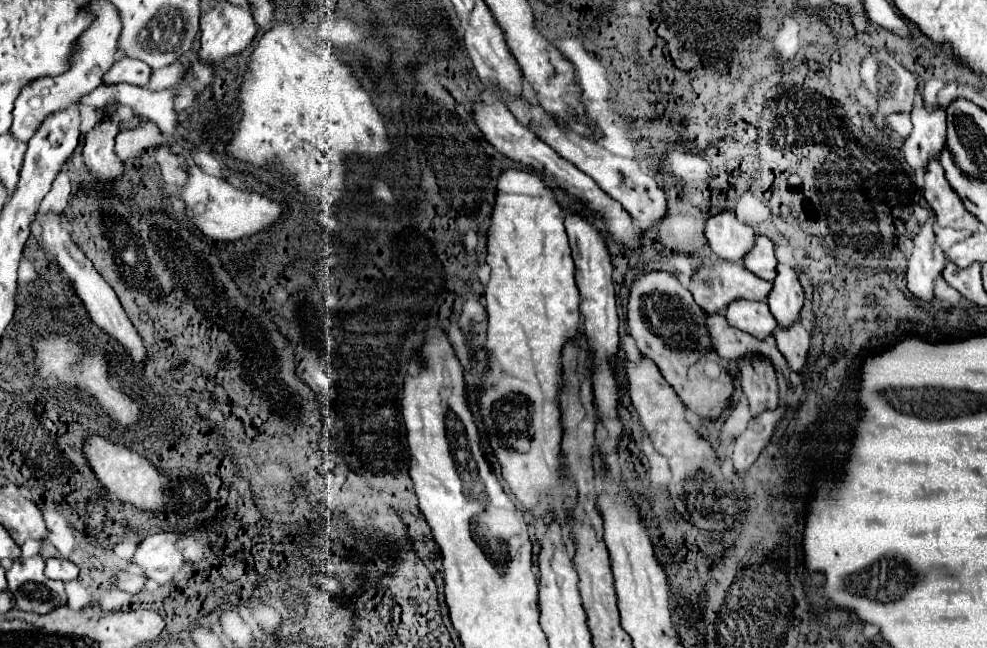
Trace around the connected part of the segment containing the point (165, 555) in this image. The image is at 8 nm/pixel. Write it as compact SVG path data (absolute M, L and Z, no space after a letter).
M159 533L159 535L151 535L147 539L143 539L133 555L133 563L137 567L141 567L145 573L147 573L147 579L149 581L155 581L155 583L167 583L173 579L173 575L185 565L185 559L181 555L181 551L175 547L175 541L181 539L179 533Z

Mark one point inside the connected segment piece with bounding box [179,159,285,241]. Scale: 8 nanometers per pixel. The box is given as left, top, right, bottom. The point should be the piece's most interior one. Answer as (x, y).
(230, 214)

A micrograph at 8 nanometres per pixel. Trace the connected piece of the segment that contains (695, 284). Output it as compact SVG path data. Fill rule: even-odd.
M721 259L713 265L701 265L693 277L691 277L691 283L689 283L689 291L693 293L693 299L699 307L703 307L705 311L725 311L727 303L731 303L733 299L765 299L771 291L771 283L769 281L763 281L759 279L755 273L747 271L743 267L741 261L727 261L727 259Z

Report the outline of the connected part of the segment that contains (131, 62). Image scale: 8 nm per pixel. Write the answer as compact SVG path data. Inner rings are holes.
M123 57L119 63L111 67L111 71L103 77L105 85L111 83L131 83L131 85L145 85L151 77L151 67L139 59Z

